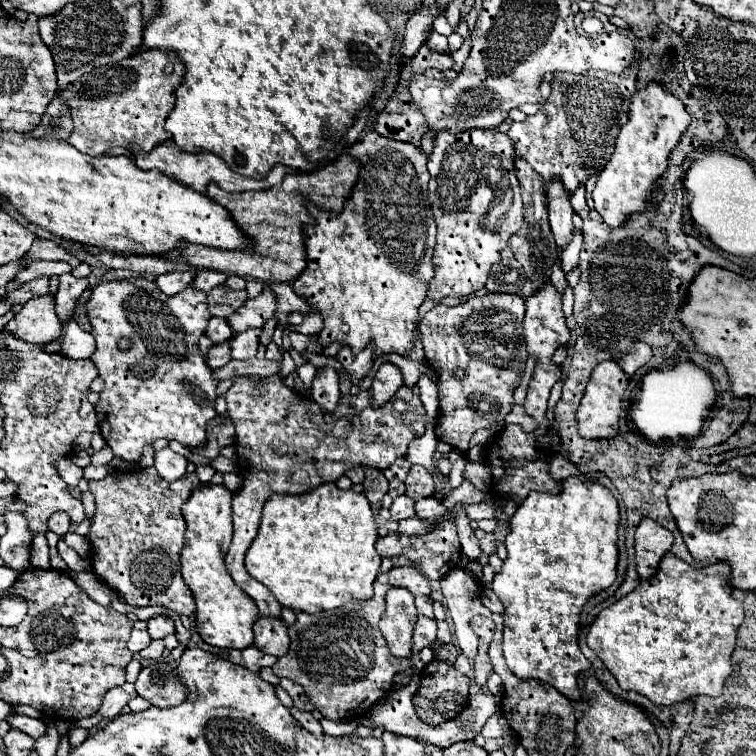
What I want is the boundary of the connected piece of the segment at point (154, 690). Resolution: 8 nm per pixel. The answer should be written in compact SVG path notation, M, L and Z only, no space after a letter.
M150 662L136 680L136 692L156 708L170 708L186 698L186 690L178 680L174 666L166 662Z

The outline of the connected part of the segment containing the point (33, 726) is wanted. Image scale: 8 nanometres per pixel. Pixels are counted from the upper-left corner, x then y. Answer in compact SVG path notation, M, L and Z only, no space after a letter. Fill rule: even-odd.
M10 714L10 716L6 716L6 722L8 722L10 726L14 726L14 728L26 732L26 734L32 736L34 740L40 738L40 736L44 736L46 730L48 730L42 720L34 720L34 718L28 718L28 716L22 716L22 714L14 714L14 716Z

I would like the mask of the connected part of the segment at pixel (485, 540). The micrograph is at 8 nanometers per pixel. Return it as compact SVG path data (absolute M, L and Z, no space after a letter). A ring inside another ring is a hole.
M476 530L474 534L476 534L476 538L478 538L478 542L480 542L482 550L484 550L484 554L490 556L490 554L496 552L496 542L498 542L498 538L496 538L494 534L486 534L486 532L482 532L482 530Z

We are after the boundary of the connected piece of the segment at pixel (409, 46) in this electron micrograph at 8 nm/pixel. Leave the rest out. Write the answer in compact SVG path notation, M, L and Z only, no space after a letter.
M420 6L418 12L408 20L406 24L406 36L404 36L404 42L402 42L402 56L404 58L410 58L416 54L416 50L426 42L426 30L432 28L432 20L436 18L438 14L438 6L432 6L432 8L424 8Z

